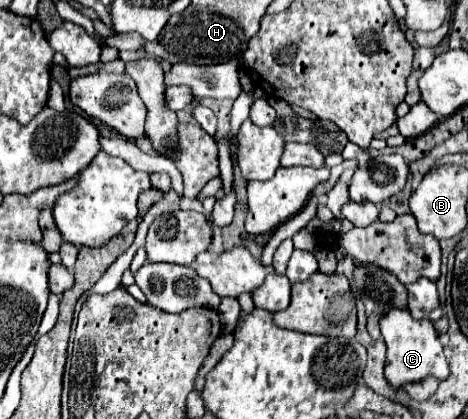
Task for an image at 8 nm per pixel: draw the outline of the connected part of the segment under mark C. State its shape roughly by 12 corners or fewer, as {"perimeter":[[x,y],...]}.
{"perimeter":[[390,308],[380,320],[392,388],[450,370],[430,320]]}

